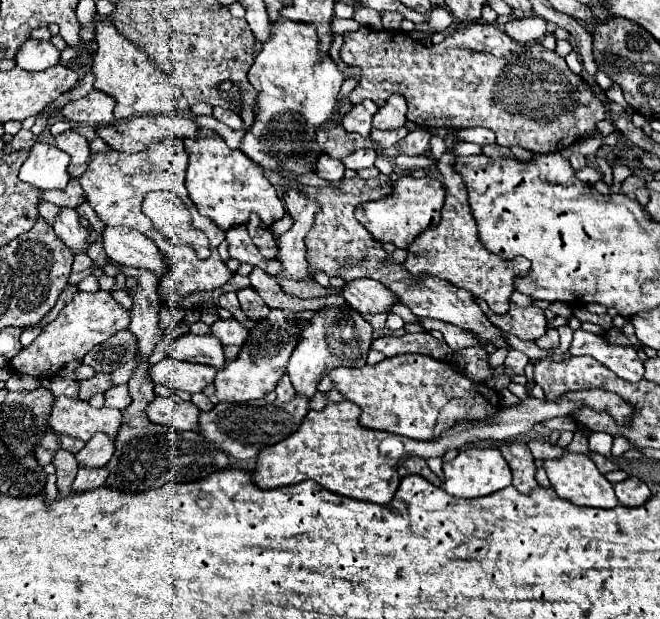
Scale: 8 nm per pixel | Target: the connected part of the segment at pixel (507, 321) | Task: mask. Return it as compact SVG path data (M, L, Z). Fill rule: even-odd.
M477 298L477 306L485 312L485 316L489 318L489 322L493 326L497 326L503 332L515 334L521 340L537 340L547 330L547 318L545 318L543 310L537 306L521 308L517 304L511 304L507 314L495 314L485 304L485 300L479 300L479 298Z

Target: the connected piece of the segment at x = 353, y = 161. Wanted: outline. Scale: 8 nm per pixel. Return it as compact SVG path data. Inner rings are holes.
M359 148L351 156L347 156L343 160L343 164L351 170L361 170L361 168L371 168L375 158L377 158L377 154L371 148Z

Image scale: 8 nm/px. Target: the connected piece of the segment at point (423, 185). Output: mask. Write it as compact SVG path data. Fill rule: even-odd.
M407 174L393 184L393 192L387 198L361 204L355 216L371 232L375 240L393 242L397 248L407 248L413 242L413 238L439 224L441 220L439 212L443 208L443 200L445 200L445 188L439 180L431 178L429 174L423 178L413 178Z

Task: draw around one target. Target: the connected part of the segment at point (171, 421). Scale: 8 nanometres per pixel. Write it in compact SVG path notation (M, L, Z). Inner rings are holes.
M155 396L147 406L147 416L153 424L165 424L175 430L195 430L199 408L193 402L185 402L179 396Z

